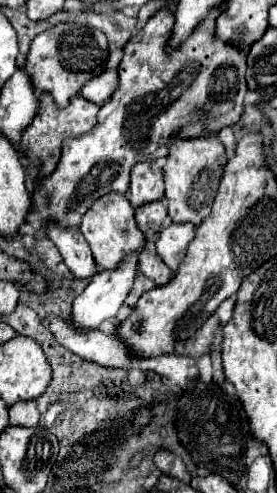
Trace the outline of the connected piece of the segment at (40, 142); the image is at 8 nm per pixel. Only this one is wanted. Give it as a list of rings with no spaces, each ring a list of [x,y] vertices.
[[[39,94],[39,110],[37,110],[33,122],[21,134],[21,150],[33,164],[39,164],[41,176],[49,176],[55,170],[59,156],[61,156],[61,142],[65,138],[79,136],[83,132],[89,132],[89,128],[93,128],[97,110],[99,110],[99,106],[87,102],[81,96],[73,96],[73,100],[69,102],[67,108],[57,108],[49,94],[43,94],[43,100]]]

